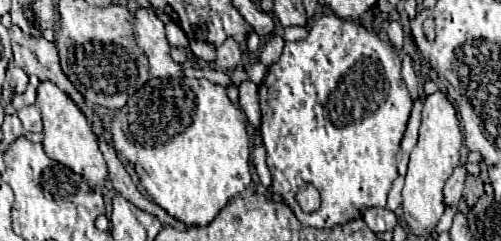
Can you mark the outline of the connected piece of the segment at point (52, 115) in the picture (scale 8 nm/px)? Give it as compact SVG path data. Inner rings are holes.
M49 80L39 84L37 102L43 114L43 150L47 152L47 156L59 160L61 164L67 164L73 172L79 172L91 184L91 188L101 186L107 178L107 164L97 146L97 136L93 134L91 124L87 122L81 108Z

